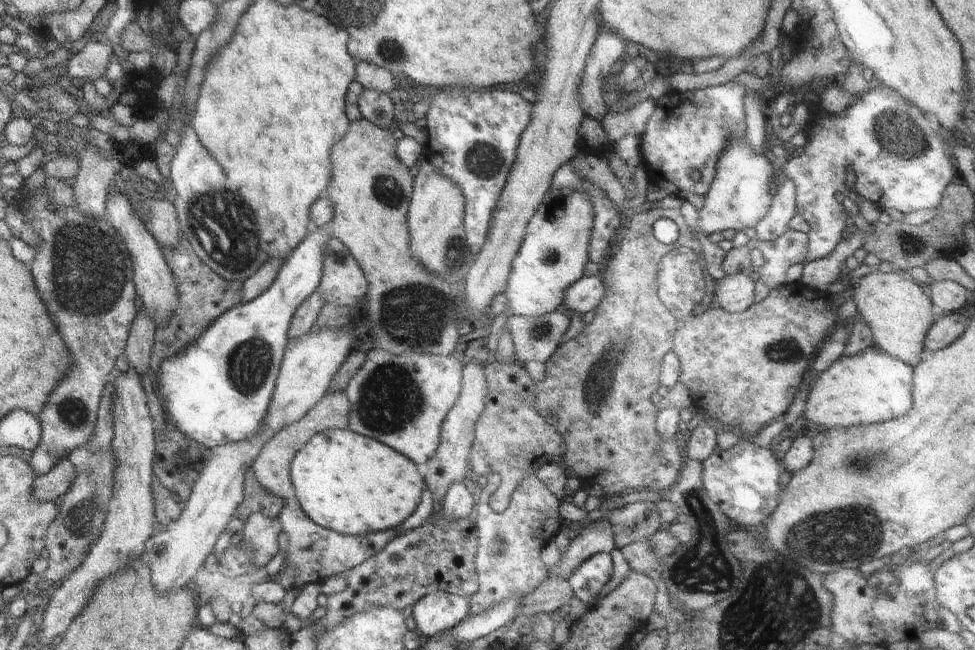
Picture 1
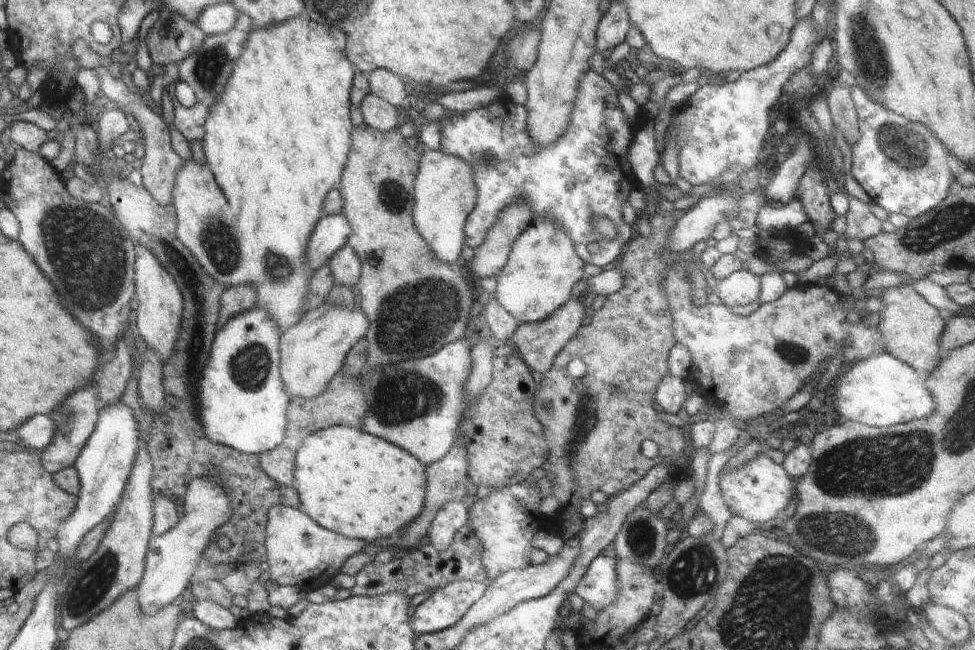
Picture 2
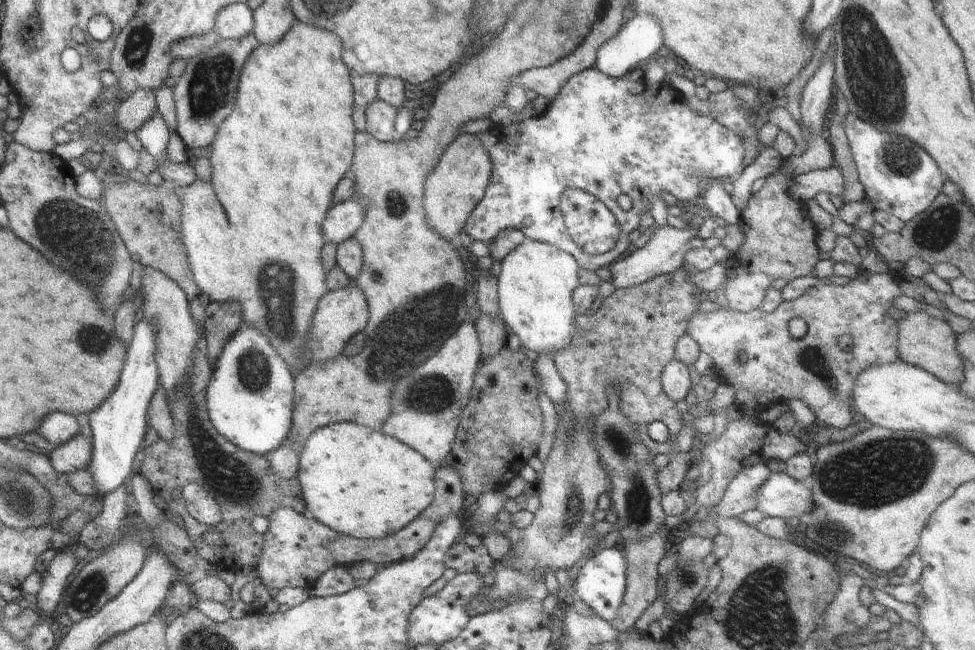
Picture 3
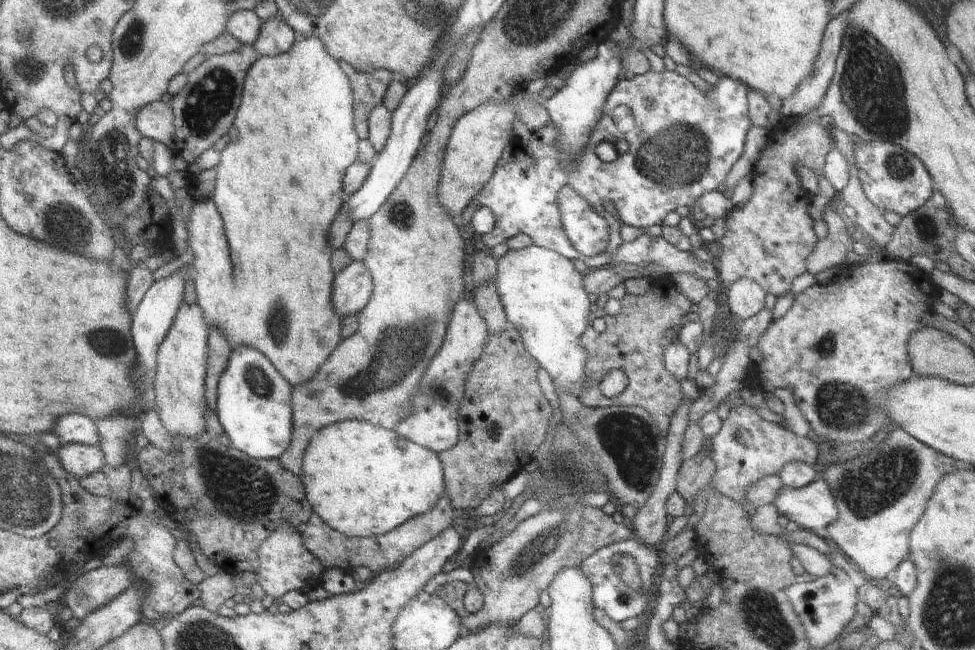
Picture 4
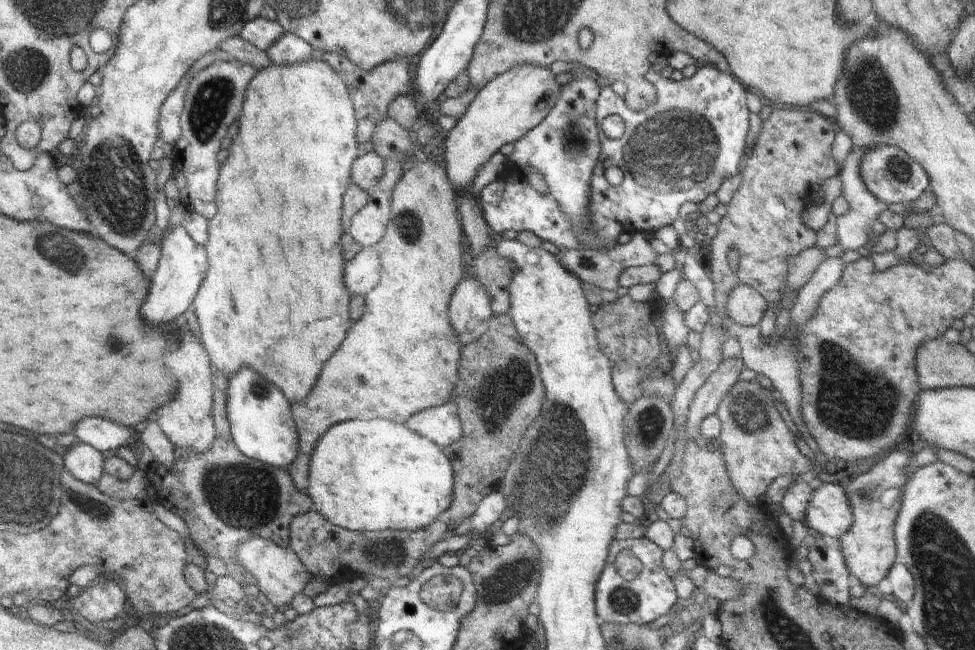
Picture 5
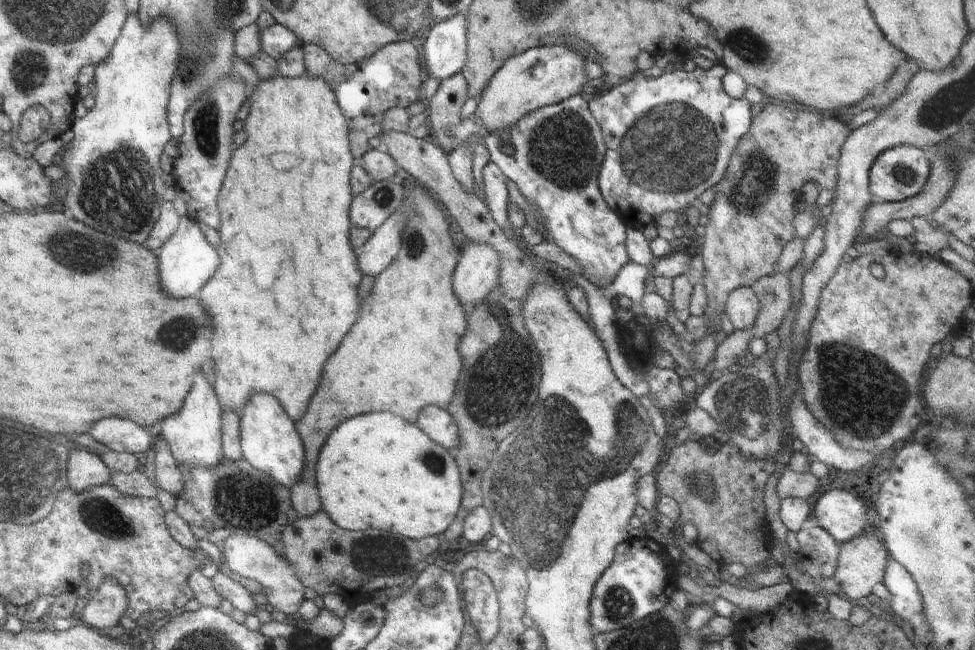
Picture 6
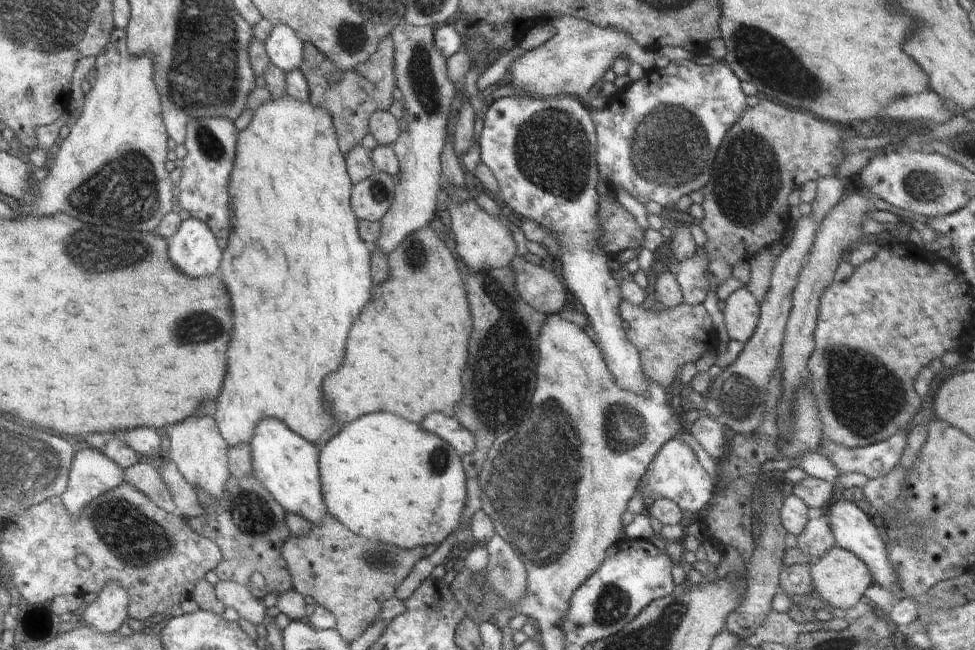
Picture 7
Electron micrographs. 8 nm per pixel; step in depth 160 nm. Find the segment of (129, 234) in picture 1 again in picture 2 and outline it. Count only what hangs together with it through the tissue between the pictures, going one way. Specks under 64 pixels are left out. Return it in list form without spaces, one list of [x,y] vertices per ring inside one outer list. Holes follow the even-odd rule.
[[[141,247],[136,262],[136,298],[138,309],[136,314],[136,330],[144,339],[148,348],[158,352],[161,362],[166,362],[174,352],[180,328],[182,328],[182,312],[184,300],[179,287],[172,276],[156,260],[148,248]]]

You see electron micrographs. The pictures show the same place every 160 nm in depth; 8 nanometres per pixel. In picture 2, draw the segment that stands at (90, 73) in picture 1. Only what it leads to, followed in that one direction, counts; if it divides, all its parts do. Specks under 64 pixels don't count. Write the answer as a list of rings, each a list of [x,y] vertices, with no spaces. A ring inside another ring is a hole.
[[[107,66],[96,69],[96,74],[100,79],[100,91],[104,92],[104,96],[108,100],[112,100],[120,106],[120,108],[128,114],[134,116],[142,134],[144,134],[144,142],[146,146],[146,152],[142,157],[142,168],[139,172],[141,180],[146,191],[163,206],[167,206],[172,203],[172,190],[174,190],[174,184],[176,180],[176,174],[178,174],[178,168],[184,164],[184,161],[171,146],[170,130],[162,118],[157,109],[153,109],[143,99],[145,95],[140,93],[134,93],[121,78],[116,78],[112,72],[110,72]]]

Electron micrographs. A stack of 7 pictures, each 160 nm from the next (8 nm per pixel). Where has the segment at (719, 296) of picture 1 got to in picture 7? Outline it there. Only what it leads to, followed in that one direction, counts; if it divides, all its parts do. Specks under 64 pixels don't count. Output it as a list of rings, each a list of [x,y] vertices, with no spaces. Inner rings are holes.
[[[738,288],[725,300],[724,324],[731,339],[746,342],[756,330],[760,305],[755,296],[746,288]]]

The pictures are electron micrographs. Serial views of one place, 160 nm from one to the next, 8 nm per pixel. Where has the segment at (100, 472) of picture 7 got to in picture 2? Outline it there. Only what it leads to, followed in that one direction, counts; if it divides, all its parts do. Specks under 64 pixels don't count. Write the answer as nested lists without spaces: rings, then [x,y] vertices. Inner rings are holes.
[[[95,382],[93,386],[86,386],[86,388],[72,393],[51,414],[52,420],[56,424],[56,432],[54,432],[54,438],[52,438],[50,446],[46,446],[40,456],[43,460],[43,467],[50,471],[52,475],[60,470],[74,466],[81,450],[88,442],[94,428],[96,428],[98,410],[100,408],[97,385],[98,383]]]

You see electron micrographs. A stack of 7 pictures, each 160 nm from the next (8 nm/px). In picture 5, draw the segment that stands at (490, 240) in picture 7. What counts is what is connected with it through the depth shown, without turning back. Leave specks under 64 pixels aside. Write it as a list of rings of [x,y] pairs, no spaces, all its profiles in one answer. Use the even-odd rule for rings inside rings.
[[[466,275],[456,284],[448,308],[450,324],[456,330],[462,345],[478,340],[488,331],[488,320],[492,314],[492,302],[486,286],[480,284],[476,276]]]

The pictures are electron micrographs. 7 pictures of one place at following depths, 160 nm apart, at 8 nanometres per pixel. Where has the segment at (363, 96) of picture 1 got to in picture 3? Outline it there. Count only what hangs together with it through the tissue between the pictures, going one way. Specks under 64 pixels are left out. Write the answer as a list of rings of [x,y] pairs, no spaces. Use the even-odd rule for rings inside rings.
[[[376,99],[366,108],[367,132],[376,141],[392,142],[400,138],[394,128],[396,112],[390,104]]]

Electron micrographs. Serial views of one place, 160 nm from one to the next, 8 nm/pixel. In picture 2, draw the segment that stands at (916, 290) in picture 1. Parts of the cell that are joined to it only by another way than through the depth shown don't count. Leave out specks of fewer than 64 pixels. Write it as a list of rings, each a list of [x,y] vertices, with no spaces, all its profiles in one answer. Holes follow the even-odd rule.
[[[912,286],[884,289],[880,298],[884,302],[884,307],[880,311],[878,328],[882,330],[882,336],[886,340],[886,352],[914,370],[934,370],[936,362],[940,362],[942,358],[940,334],[946,328],[939,310],[928,304]]]

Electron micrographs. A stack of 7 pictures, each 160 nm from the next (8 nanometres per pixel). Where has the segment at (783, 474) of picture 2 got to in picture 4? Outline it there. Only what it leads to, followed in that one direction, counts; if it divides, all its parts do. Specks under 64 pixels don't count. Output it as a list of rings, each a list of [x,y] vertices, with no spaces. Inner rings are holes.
[[[821,475],[804,488],[788,488],[782,485],[773,504],[778,509],[777,512],[786,516],[789,521],[819,535],[824,534],[826,528],[836,522],[840,514],[830,486]]]

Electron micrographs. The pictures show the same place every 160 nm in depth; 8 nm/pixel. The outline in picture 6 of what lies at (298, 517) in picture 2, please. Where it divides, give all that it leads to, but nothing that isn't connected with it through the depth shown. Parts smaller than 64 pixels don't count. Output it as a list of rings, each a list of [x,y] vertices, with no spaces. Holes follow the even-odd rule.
[[[230,535],[224,539],[220,550],[222,562],[226,562],[232,572],[245,576],[247,579],[256,580],[262,585],[261,592],[266,594],[268,602],[274,606],[275,610],[284,612],[286,616],[297,612],[300,603],[305,599],[305,586],[295,573],[295,568],[285,557],[278,556],[273,546],[252,535]]]

